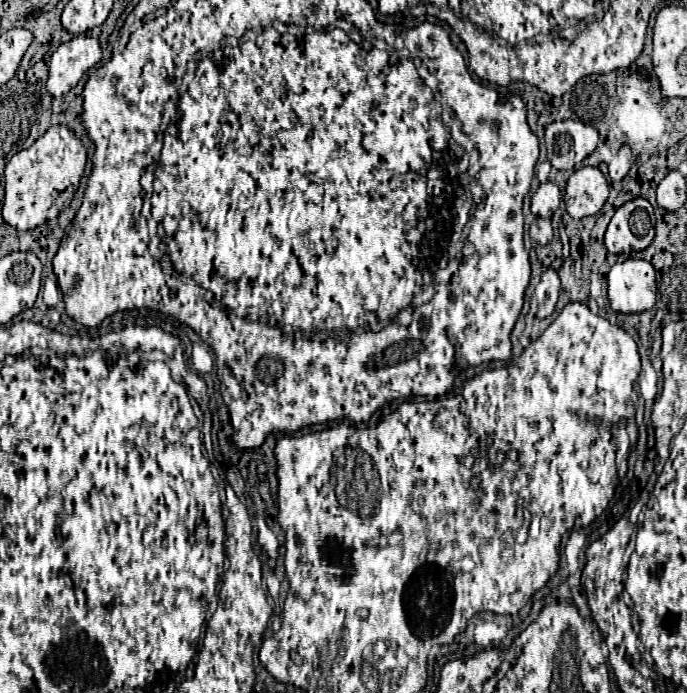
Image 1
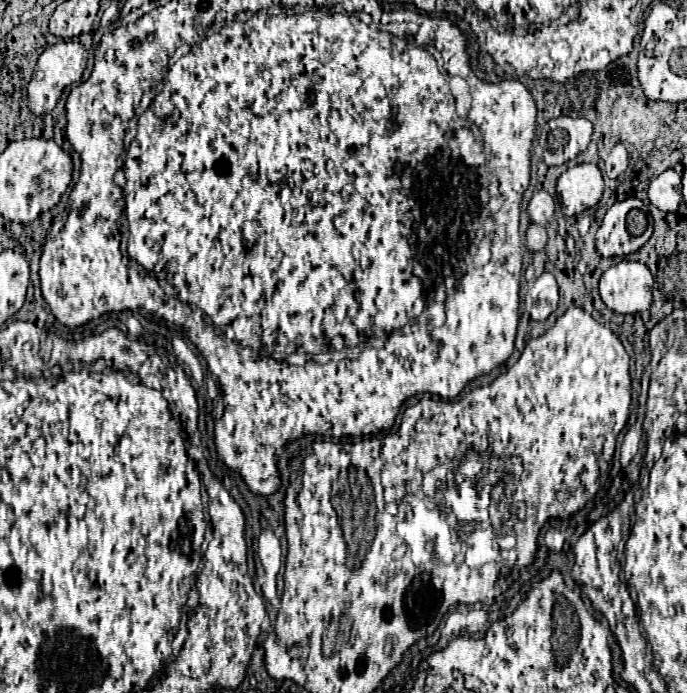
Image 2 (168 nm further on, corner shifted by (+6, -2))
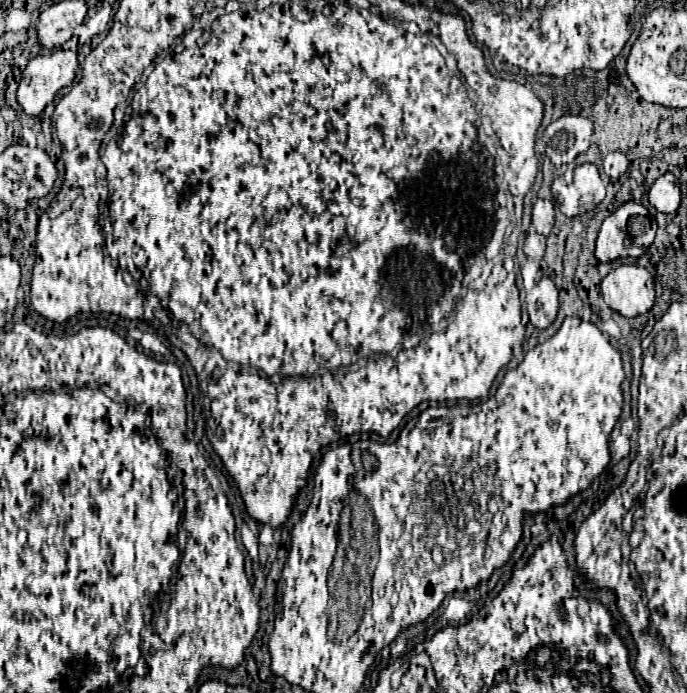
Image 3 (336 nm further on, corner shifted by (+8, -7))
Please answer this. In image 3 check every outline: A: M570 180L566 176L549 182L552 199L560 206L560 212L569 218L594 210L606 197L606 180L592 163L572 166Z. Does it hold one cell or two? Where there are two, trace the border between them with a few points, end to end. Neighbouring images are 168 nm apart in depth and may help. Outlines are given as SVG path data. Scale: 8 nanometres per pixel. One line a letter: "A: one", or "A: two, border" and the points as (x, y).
A: one

